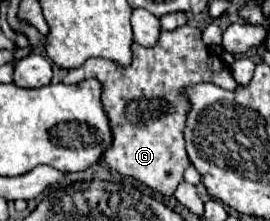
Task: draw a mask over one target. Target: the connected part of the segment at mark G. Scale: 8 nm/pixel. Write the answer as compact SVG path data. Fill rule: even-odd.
M181 26L177 30L161 30L155 46L145 48L133 44L133 64L121 68L105 58L89 58L83 66L69 70L65 84L95 78L103 86L101 104L111 126L111 144L103 152L101 162L121 176L135 178L153 192L171 198L177 184L183 182L183 170L189 166L183 144L185 128L185 98L181 90L199 82L213 82L225 90L235 90L237 82L221 56L209 52L201 40L201 30Z

